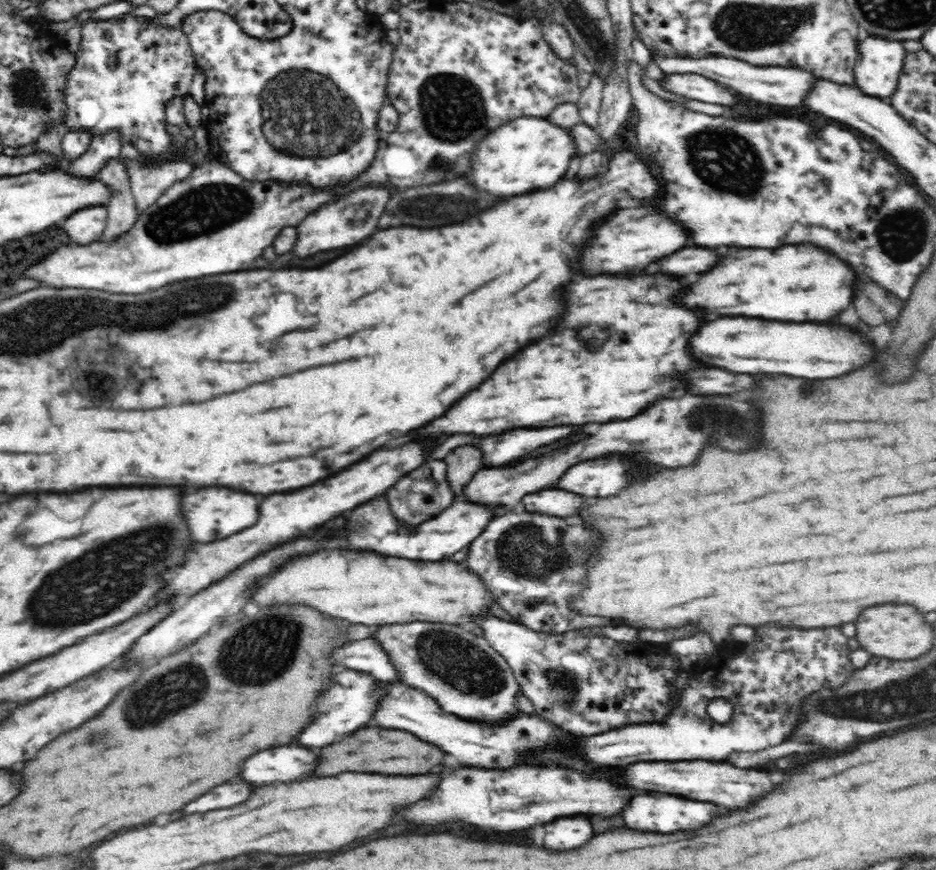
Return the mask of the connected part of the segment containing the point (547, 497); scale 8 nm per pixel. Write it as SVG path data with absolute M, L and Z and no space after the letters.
M540 490L534 494L526 494L522 504L528 512L544 512L562 516L562 512L570 512L570 504L574 504L574 494L566 490Z

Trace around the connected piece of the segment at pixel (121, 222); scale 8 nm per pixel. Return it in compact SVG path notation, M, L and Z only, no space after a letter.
M118 158L110 159L100 168L97 179L101 180L110 192L106 204L108 218L104 236L110 236L110 240L114 240L122 232L126 232L126 228L130 228L138 216L136 200L130 190L129 172Z

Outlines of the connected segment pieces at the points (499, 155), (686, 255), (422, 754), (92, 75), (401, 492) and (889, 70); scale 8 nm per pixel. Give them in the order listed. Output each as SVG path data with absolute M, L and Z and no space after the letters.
M518 117L489 132L486 144L482 144L482 152L478 152L478 172L468 176L468 180L494 196L516 196L532 190L552 188L570 168L572 158L577 156L577 144L570 128L560 127L548 117Z
M682 248L662 260L658 260L658 272L670 274L670 276L682 276L682 274L700 274L714 266L718 260L716 252L704 250L704 248Z
M360 728L354 734L344 736L340 742L322 748L320 756L317 758L318 764L310 774L318 776L318 778L320 776L334 776L338 772L376 772L376 774L402 774L402 776L426 774L426 772L430 772L430 768L434 768L434 764L442 764L442 760L444 760L442 752L438 752L438 748L430 748L430 744L422 744L422 740L410 732L384 730L384 728Z
M122 15L120 20L84 22L82 44L76 54L76 66L70 68L62 102L65 103L64 126L82 131L92 138L117 131L123 144L133 144L146 158L162 158L172 148L172 135L166 130L165 104L175 96L188 94L196 71L196 60L186 33L180 28L164 28L148 18Z
M426 459L418 468L401 476L398 482L386 491L386 494L390 497L392 512L400 516L398 519L402 524L414 527L417 527L422 520L442 512L457 499L446 478L446 461L444 459Z
M869 35L857 44L854 86L879 99L892 96L902 72L907 51L901 41Z

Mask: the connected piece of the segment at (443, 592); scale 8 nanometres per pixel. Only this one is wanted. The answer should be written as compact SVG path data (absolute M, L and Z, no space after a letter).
M320 550L310 556L298 556L290 562L286 562L278 572L272 576L260 580L256 584L256 590L252 594L252 602L256 602L260 608L266 606L278 606L278 604L304 604L312 606L318 612L340 620L348 620L352 624L402 624L410 621L432 621L432 623L448 622L448 624L466 624L462 620L462 612L466 608L486 608L490 606L490 600L486 600L486 592L478 588L478 580L470 580L462 568L458 568L455 561L404 560L404 558L382 558L374 554L362 554L362 552L344 552L344 550Z

